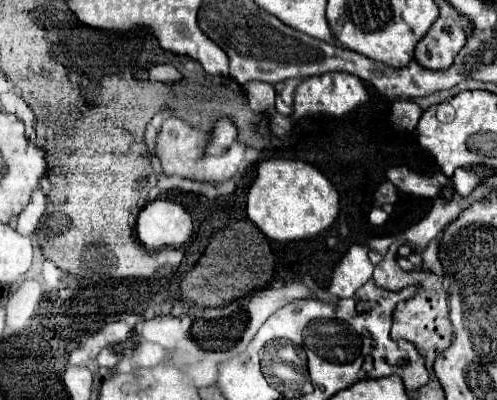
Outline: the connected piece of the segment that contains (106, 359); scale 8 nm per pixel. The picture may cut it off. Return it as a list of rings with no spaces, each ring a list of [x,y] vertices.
[[[106,346],[100,354],[98,354],[98,364],[104,366],[104,368],[114,368],[120,360],[120,354],[112,348],[112,346]]]

